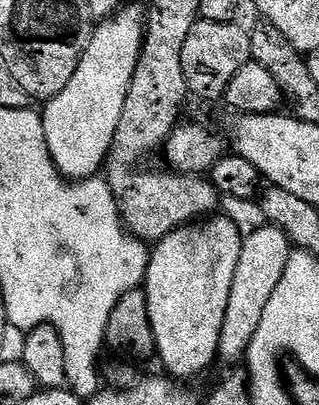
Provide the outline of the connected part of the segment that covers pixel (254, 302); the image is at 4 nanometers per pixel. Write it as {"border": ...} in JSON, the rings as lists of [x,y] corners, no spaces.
{"border":[[[266,224],[244,237],[242,254],[238,254],[238,266],[234,270],[234,286],[230,286],[230,302],[226,306],[224,329],[220,335],[218,356],[221,361],[236,360],[239,356],[241,359],[247,353],[258,330],[258,322],[262,322],[262,314],[282,278],[282,270],[286,270],[289,255],[288,237],[272,225]]]}

